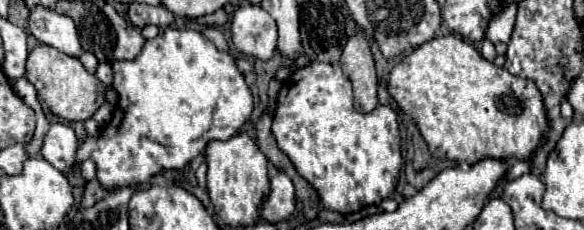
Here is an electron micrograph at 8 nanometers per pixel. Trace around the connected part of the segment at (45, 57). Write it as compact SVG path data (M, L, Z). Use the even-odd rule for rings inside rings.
M39 43L29 51L25 75L35 85L39 97L47 103L51 113L63 121L87 121L105 101L105 99L99 99L101 81L89 71L85 71L79 59L73 59L45 43Z

